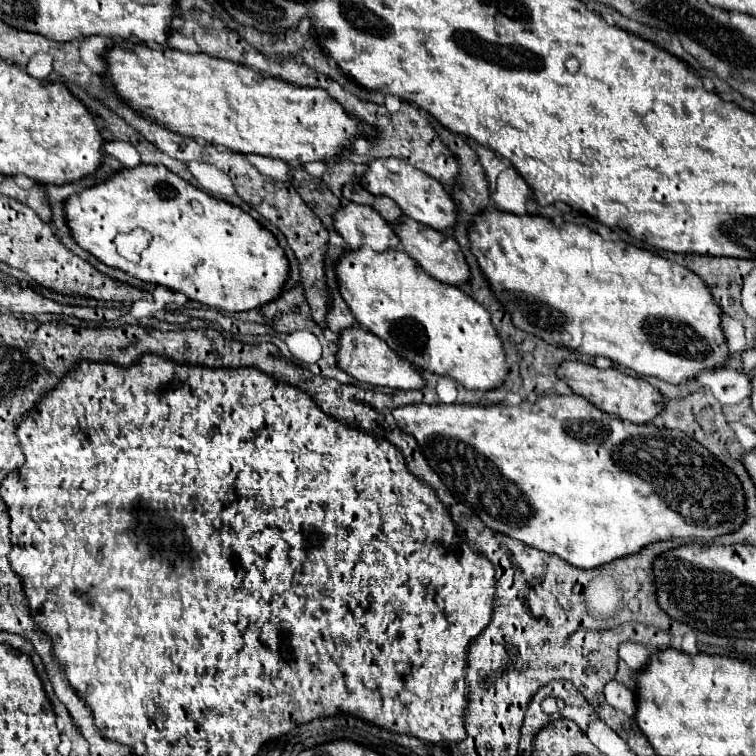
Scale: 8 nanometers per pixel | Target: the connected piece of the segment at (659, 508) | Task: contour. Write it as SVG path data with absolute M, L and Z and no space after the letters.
M541 395L537 403L523 401L517 407L507 407L507 405L479 407L479 405L459 405L459 403L451 403L451 405L415 403L415 405L397 407L393 411L393 417L405 433L409 433L417 439L429 465L437 471L437 475L449 487L453 497L457 501L473 507L473 511L481 517L481 521L487 527L491 527L493 531L499 531L503 535L509 535L509 537L521 541L529 547L559 555L563 561L567 561L569 565L579 567L579 569L601 567L601 565L611 563L615 559L635 555L637 551L641 551L643 547L647 547L651 543L667 541L673 537L679 537L679 539L693 537L693 539L705 539L705 541L715 539L719 535L727 535L727 533L741 529L743 521L747 519L745 491L743 491L741 481L737 479L737 475L729 467L725 467L725 463L719 463L719 459L711 451L701 447L701 443L697 443L695 439L691 439L683 431L671 431L667 427L655 427L653 423L639 427L635 423L607 415L579 395Z

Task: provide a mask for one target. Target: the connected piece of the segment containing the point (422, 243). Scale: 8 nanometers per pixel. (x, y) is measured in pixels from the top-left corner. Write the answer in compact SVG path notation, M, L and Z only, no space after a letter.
M403 217L399 225L393 225L395 227L395 233L397 237L401 239L401 245L405 249L405 253L409 253L413 259L417 259L417 263L423 267L425 273L433 275L435 279L447 283L447 285L457 285L457 287L463 287L463 285L469 285L471 281L471 269L465 261L465 255L459 247L459 243L443 233L443 231L437 231L433 227L425 227L423 223L417 223L409 217Z

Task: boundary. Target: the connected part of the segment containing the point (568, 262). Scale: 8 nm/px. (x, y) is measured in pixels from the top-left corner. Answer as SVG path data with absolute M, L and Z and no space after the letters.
M487 209L483 215L479 215L475 219L475 223L469 229L469 239L471 239L473 255L477 257L483 273L487 275L495 297L511 313L513 323L519 329L541 337L547 343L569 347L569 349L575 349L579 353L593 355L593 357L597 357L597 355L609 357L615 361L615 365L633 369L637 375L653 375L653 377L659 377L659 379L663 379L667 383L675 383L675 385L685 385L687 381L695 379L701 371L717 369L729 359L729 347L727 347L727 341L723 335L723 327L721 327L723 311L721 311L721 305L717 303L717 299L711 295L709 287L705 287L703 279L699 275L695 275L693 271L689 271L687 267L673 263L657 253L651 253L645 247L637 247L637 245L625 243L625 241L607 241L599 233L591 231L585 225L563 223L561 227L555 227L551 223L551 219L547 219L547 217L521 217L521 215L497 211L497 209Z

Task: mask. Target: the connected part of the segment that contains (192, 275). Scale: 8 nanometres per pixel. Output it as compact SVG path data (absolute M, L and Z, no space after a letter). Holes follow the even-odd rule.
M139 165L133 169L123 169L107 181L67 199L65 211L73 239L83 249L93 253L101 263L109 267L119 267L143 281L151 281L157 285L165 285L171 291L185 293L189 299L199 301L207 307L229 313L251 311L277 299L281 289L285 287L285 281L289 279L289 259L271 231L261 227L243 209L229 205L223 199L213 199L211 195L193 187L163 165ZM133 227L143 227L153 235L153 251L147 251L147 257L141 257L139 263L123 259L113 243L117 233L131 231Z

